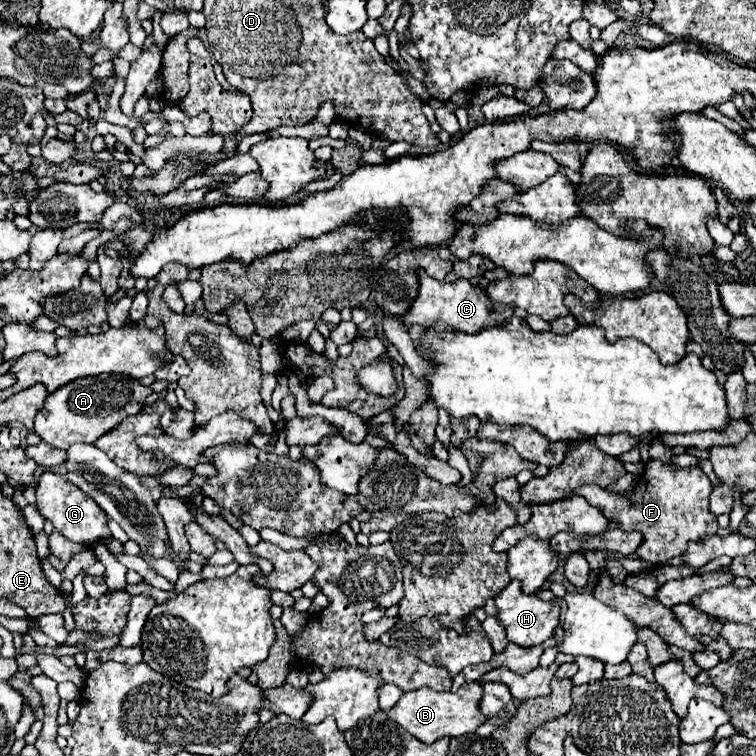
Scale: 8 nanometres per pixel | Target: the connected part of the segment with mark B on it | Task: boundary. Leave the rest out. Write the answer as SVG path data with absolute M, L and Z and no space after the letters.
M464 683L458 693L440 693L434 689L418 689L408 691L394 709L386 711L386 715L412 733L416 739L424 743L434 743L442 737L460 737L466 733L474 733L488 717L480 713L480 699L482 699L482 685L480 683Z

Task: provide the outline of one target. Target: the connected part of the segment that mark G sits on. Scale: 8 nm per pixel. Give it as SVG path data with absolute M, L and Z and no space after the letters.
M46 471L38 479L38 485L36 485L36 505L38 505L40 513L46 519L50 519L54 523L54 527L64 537L68 537L70 541L82 539L80 543L96 543L96 541L108 539L112 535L110 529L108 529L108 517L96 505L96 501L92 501L92 497L88 497L86 493L82 493L80 489L76 489L76 485L72 485L70 481L66 481L62 475L56 475L52 471Z

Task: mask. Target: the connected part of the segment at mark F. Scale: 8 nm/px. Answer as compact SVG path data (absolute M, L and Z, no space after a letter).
M654 459L646 463L644 475L630 495L610 493L598 485L582 485L573 491L573 494L584 495L588 501L592 501L592 505L600 505L600 509L604 509L610 519L616 517L622 531L640 531L644 535L644 543L638 547L638 557L654 565L682 555L690 541L700 543L704 537L716 535L718 521L708 505L710 493L710 479L700 467L682 469Z

